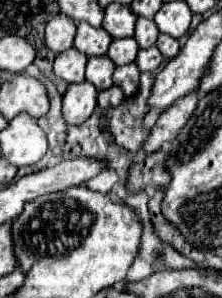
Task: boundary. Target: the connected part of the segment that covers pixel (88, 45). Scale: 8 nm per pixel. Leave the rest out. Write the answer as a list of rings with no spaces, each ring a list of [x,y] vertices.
[[[87,22],[77,24],[77,36],[75,36],[75,48],[87,56],[101,56],[107,52],[109,44],[113,42],[111,34],[103,28],[93,28]]]

